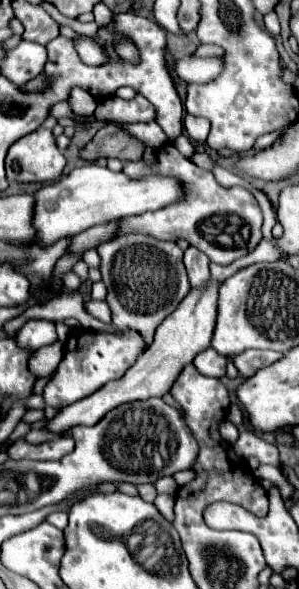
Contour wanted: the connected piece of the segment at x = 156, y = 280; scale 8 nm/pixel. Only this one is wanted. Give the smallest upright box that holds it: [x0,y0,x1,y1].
[97,235,189,345]

